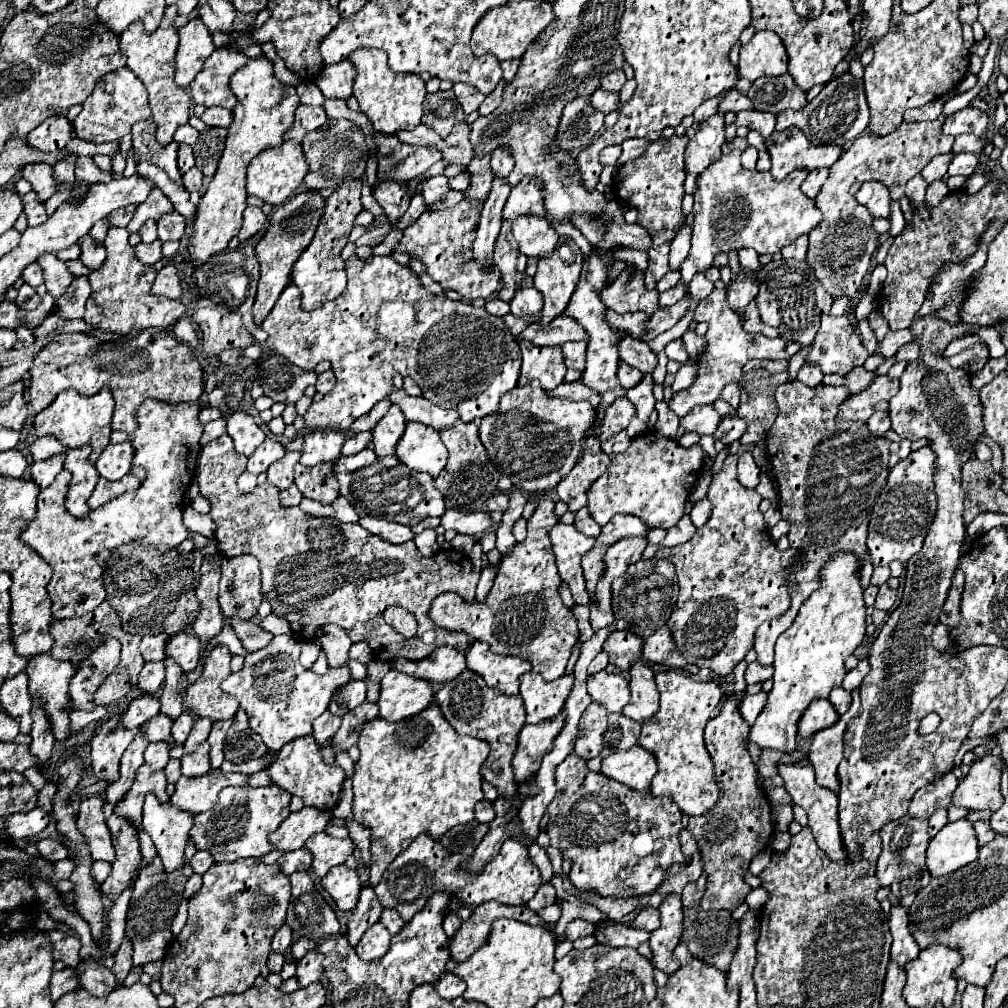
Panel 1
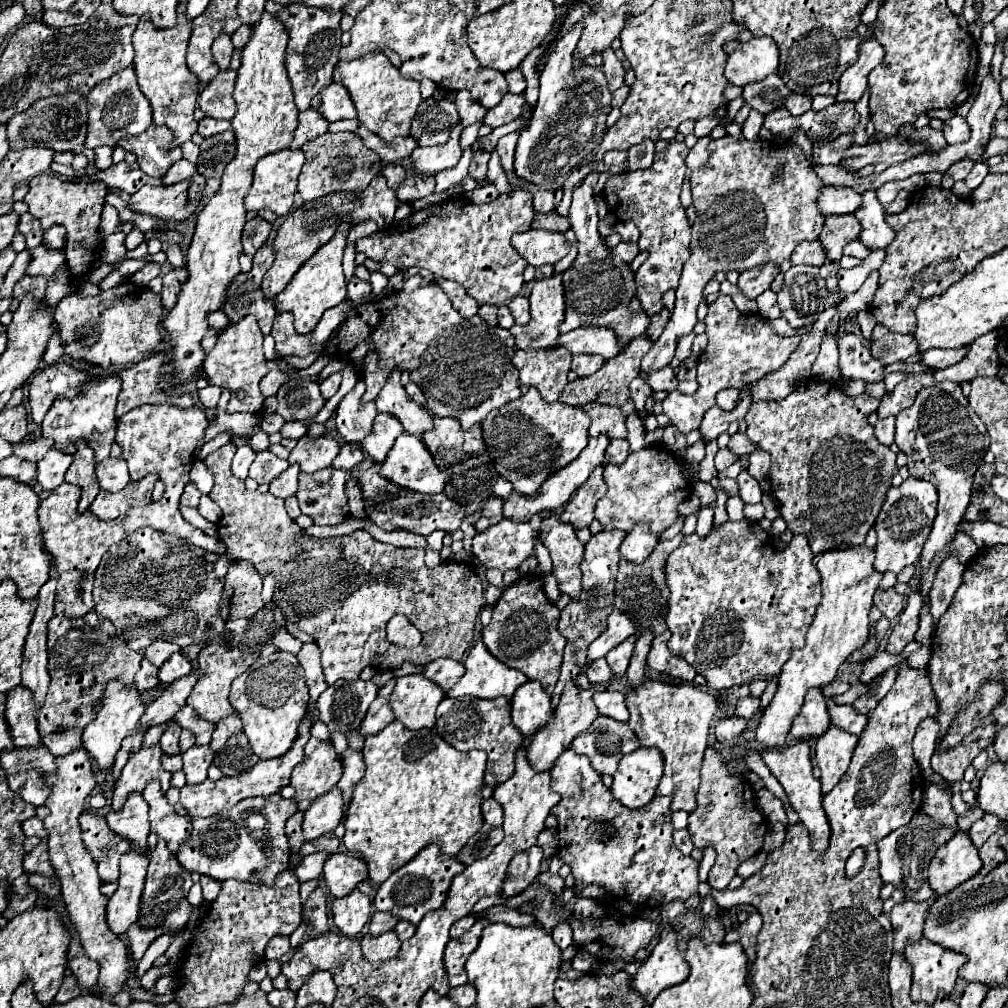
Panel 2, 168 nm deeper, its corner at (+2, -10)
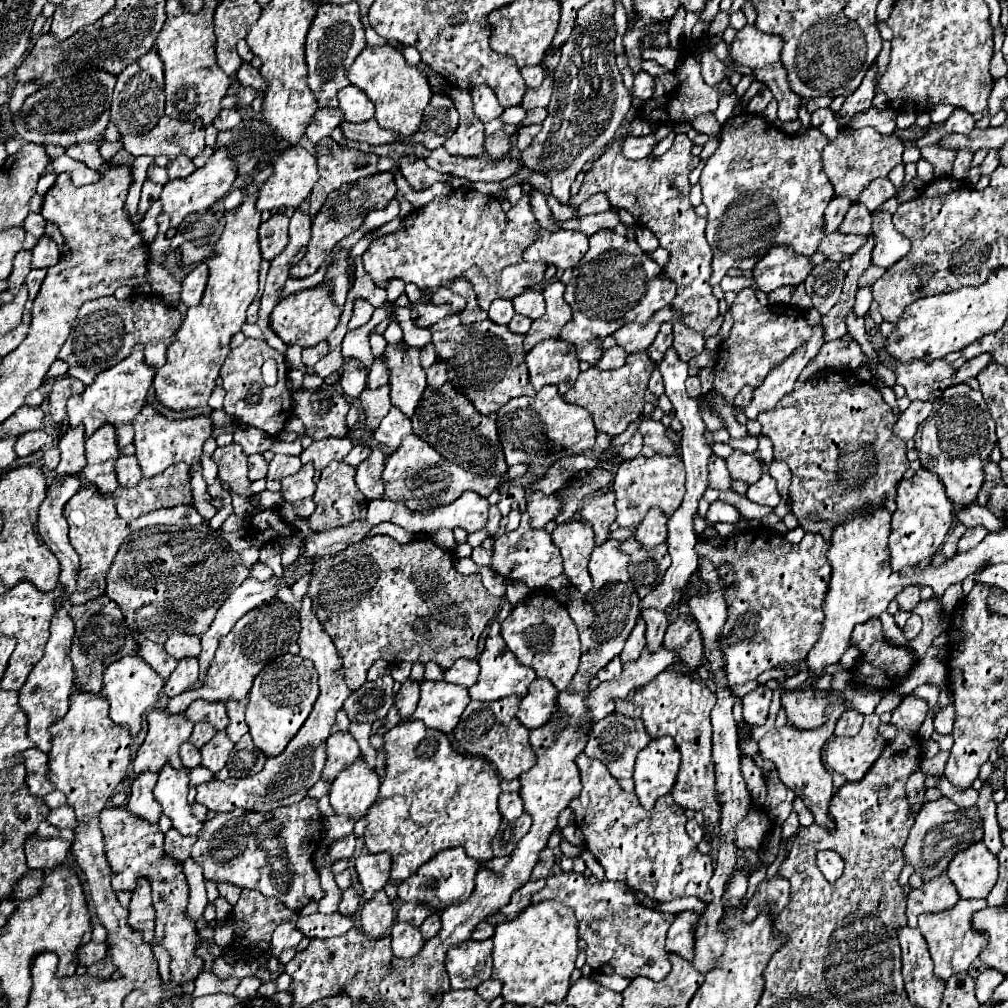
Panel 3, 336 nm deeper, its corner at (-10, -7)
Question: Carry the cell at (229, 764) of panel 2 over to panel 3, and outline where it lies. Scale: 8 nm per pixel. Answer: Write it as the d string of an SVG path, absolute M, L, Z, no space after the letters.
M245 734L231 750L229 760L227 760L227 770L231 776L241 778L241 776L253 776L265 766L267 756L253 744L253 738Z

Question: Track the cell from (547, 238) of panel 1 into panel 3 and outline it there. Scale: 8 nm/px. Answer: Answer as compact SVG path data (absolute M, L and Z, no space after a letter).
M543 230L537 240L525 248L523 258L527 262L545 262L557 268L573 268L587 252L589 242L583 232L577 230Z

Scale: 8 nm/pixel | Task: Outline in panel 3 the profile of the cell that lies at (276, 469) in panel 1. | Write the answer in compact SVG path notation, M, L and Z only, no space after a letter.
M305 464L297 474L281 480L281 496L285 502L297 502L301 498L309 498L315 492L313 482L313 464Z

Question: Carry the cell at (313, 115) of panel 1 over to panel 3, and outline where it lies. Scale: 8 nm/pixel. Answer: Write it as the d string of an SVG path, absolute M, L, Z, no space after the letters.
M319 108L313 116L313 120L309 122L309 128L307 128L305 136L313 144L317 144L321 138L329 136L341 124L341 118L343 118L341 108Z

